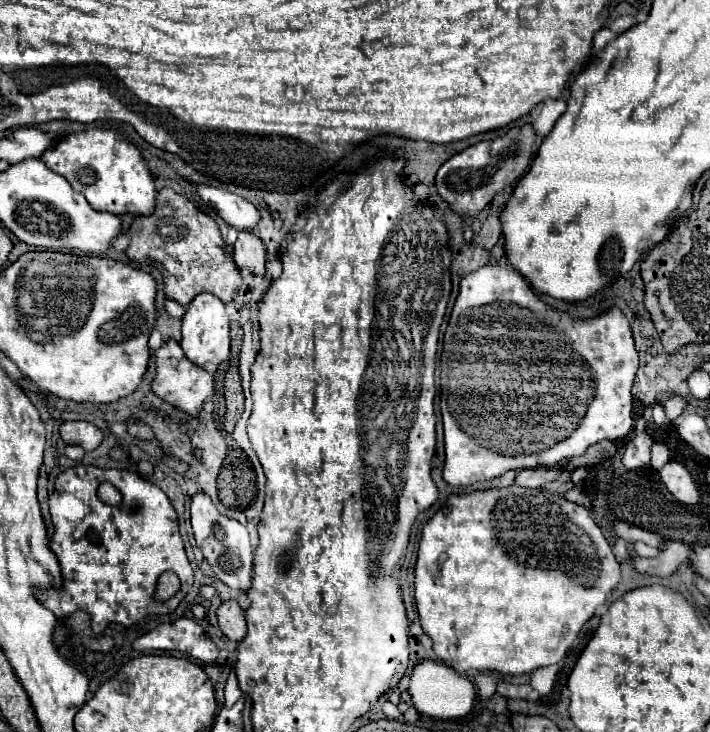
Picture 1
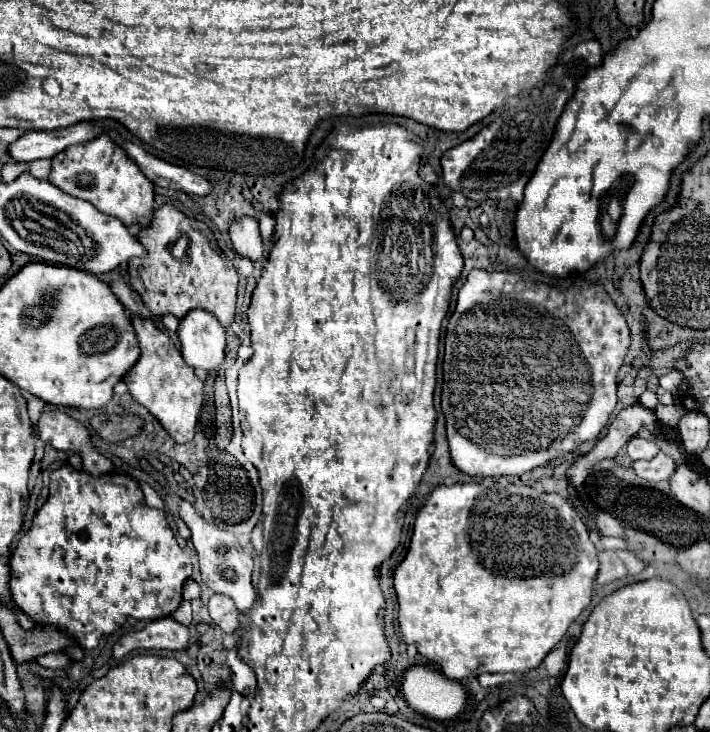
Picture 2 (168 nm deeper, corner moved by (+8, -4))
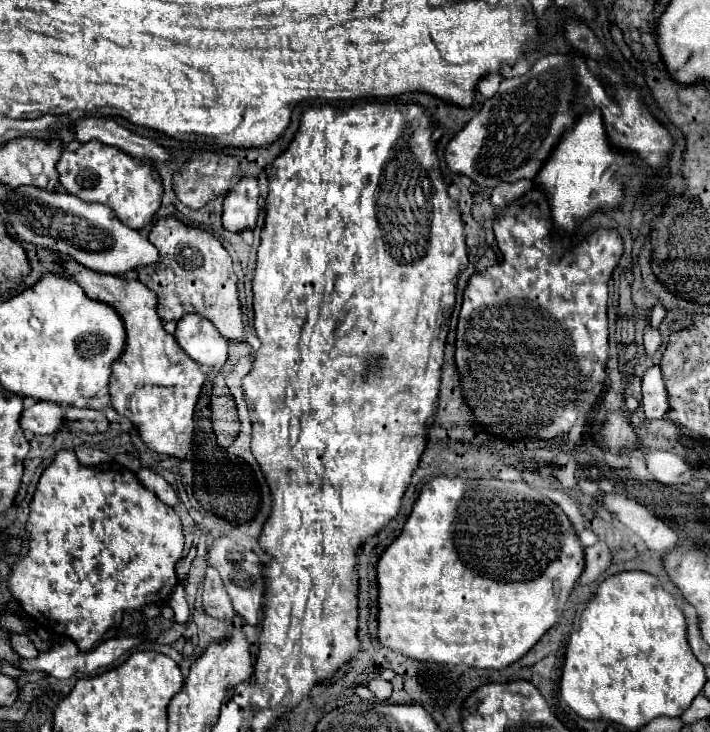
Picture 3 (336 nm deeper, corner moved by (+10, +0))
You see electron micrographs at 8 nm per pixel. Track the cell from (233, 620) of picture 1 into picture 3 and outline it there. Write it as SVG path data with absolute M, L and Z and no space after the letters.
M212 567L206 569L206 579L204 579L204 587L202 587L202 599L204 599L204 611L214 617L214 619L232 619L234 617L234 607L232 601L226 593L226 587L218 575L218 571L214 571Z

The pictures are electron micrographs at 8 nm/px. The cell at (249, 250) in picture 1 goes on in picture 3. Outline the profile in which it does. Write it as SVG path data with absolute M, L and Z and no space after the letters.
M244 175L224 197L224 215L222 223L228 231L240 233L242 229L254 229L258 219L258 179L252 175Z

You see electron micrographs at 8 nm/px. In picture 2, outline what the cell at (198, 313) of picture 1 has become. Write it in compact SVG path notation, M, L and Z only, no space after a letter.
M192 309L180 319L180 351L188 365L204 371L218 369L224 359L224 327L204 309Z

